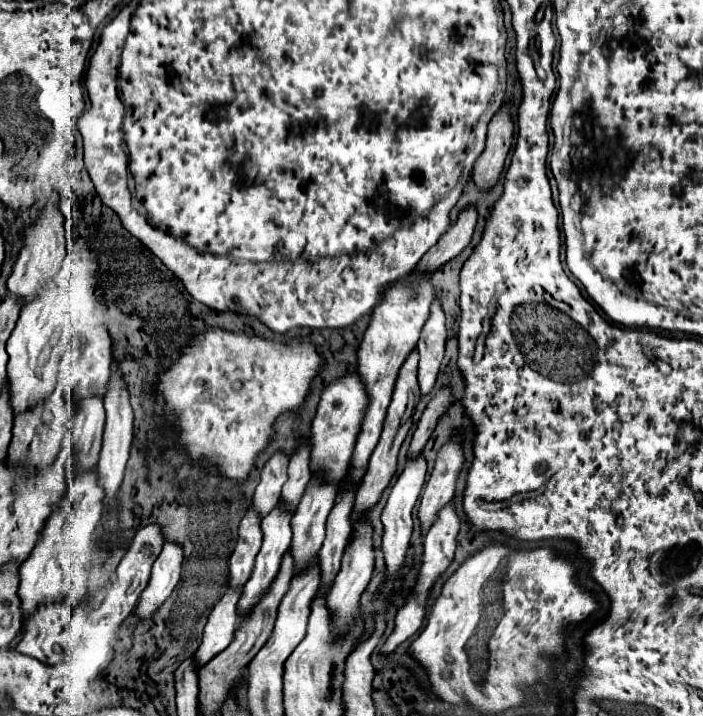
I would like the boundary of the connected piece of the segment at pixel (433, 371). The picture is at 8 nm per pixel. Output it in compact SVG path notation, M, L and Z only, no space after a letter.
M439 299L431 303L431 315L421 331L421 339L417 343L419 349L419 387L421 393L429 393L437 383L439 365L445 353L445 311Z

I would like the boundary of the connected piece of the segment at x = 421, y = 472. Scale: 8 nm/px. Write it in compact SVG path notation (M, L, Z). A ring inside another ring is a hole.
M419 453L415 459L407 459L405 463L405 469L403 473L399 475L397 483L393 485L391 489L391 495L389 495L389 501L383 509L383 515L381 515L381 521L383 521L383 527L385 527L385 535L383 535L383 551L385 551L385 563L389 567L389 573L397 573L401 569L401 559L405 557L405 551L409 547L409 539L411 539L411 533L413 533L413 519L411 519L411 513L413 513L413 507L421 495L421 489L423 489L423 481L425 481L425 471L427 471L427 461L423 457L423 453Z

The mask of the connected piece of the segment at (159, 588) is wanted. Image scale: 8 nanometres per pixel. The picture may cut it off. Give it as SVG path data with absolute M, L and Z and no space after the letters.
M165 541L161 555L153 563L149 585L145 587L141 599L135 607L135 615L139 615L141 619L151 617L157 611L157 607L163 605L163 601L171 595L173 587L179 581L183 557L185 557L183 545L173 543L173 541Z

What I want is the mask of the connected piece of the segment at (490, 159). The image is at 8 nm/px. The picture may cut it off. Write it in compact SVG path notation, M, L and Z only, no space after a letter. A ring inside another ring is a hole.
M503 103L495 113L493 121L489 123L487 147L473 165L473 179L483 191L489 191L495 185L513 141L513 117L509 109L511 105Z

